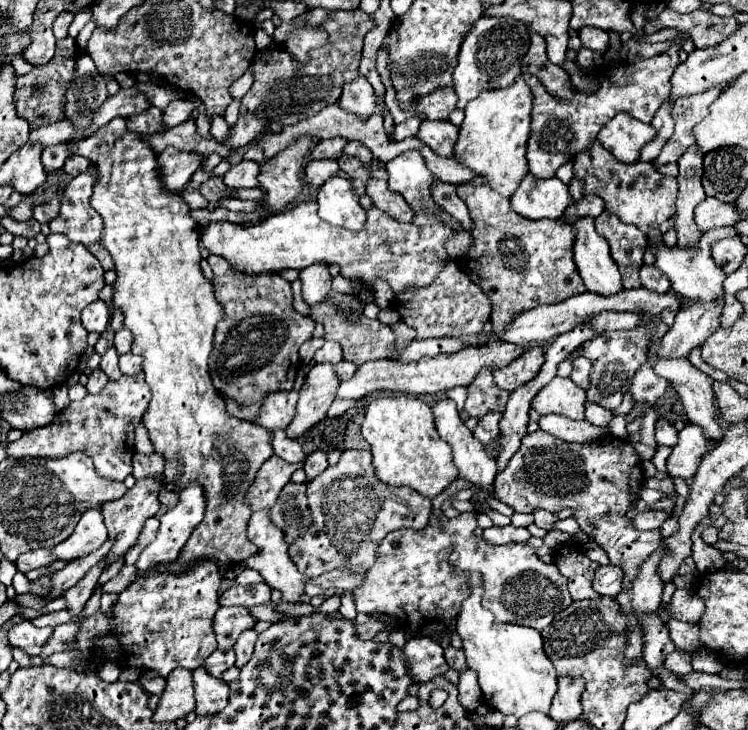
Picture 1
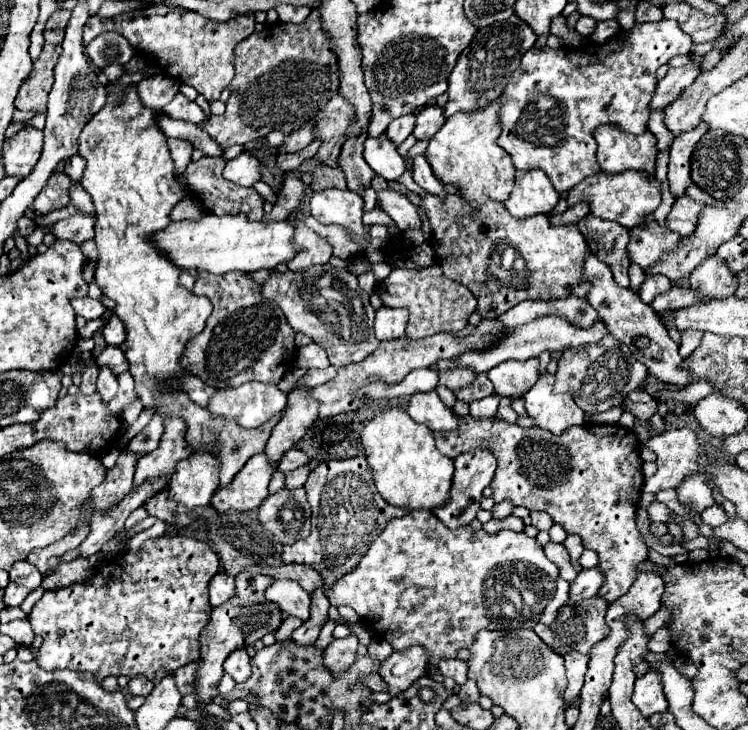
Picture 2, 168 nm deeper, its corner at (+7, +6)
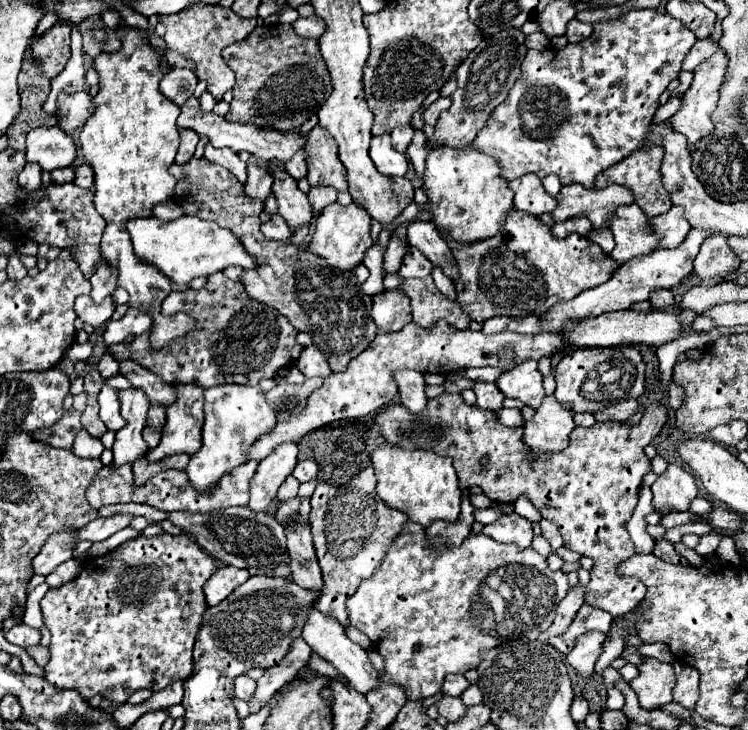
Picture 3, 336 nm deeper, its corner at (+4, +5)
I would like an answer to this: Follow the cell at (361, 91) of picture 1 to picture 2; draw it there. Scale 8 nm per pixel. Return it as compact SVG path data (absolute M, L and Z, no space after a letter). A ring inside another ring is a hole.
M340 93L338 97L332 97L328 107L316 115L316 137L324 141L324 145L318 149L316 159L322 163L336 167L338 155L342 151L342 143L348 139L348 127L356 121L354 107L344 99Z

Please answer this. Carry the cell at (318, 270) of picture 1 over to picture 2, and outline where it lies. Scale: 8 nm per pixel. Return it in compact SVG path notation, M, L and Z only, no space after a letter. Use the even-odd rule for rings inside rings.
M294 223L296 225L296 235L294 235L294 241L300 243L302 251L288 263L290 271L306 271L310 269L312 265L324 265L328 263L328 259L332 257L332 247L330 243L316 235L312 229L304 227L302 223Z

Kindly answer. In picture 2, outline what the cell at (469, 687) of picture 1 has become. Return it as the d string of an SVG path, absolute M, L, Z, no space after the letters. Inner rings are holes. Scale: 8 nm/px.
M468 679L464 685L460 685L460 687L458 687L458 697L460 697L464 703L468 703L468 701L476 703L476 701L478 701L478 697L480 697L480 691L478 691L476 683L474 683L472 679Z

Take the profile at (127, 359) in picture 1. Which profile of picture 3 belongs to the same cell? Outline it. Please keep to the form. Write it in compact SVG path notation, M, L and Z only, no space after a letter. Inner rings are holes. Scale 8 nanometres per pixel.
M103 354L99 364L97 364L97 370L101 372L103 378L111 378L111 376L119 374L119 362L115 362L109 354Z

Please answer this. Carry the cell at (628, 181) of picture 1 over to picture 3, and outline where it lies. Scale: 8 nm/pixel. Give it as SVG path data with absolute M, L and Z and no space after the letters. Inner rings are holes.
M571 184L563 186L555 198L559 202L551 212L555 222L585 216L593 222L593 228L601 228L601 224L609 218L609 214L615 212L617 206L633 204L633 194L619 184L611 184L603 190Z

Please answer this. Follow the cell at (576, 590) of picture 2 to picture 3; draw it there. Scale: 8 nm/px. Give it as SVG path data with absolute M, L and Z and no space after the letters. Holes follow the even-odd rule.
M575 586L573 590L567 592L567 596L561 600L557 612L555 612L555 620L553 624L539 634L539 642L545 642L549 644L549 640L553 636L561 636L567 628L569 628L569 622L575 618L577 610L583 606L583 586Z

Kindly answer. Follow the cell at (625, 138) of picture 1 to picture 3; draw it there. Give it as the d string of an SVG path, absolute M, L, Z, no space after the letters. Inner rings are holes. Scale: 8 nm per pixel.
M651 148L647 152L645 150L635 150L631 156L627 156L625 160L617 162L613 168L599 174L597 180L595 180L595 188L621 184L621 186L625 186L625 188L629 188L633 192L635 204L639 208L643 208L647 218L659 216L659 214L663 214L663 212L667 212L671 208L669 194L667 194L667 190L663 188L663 182L661 182L661 160L663 160L663 148Z

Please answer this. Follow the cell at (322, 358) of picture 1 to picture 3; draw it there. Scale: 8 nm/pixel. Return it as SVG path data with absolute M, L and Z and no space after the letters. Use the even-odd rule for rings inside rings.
M307 346L299 360L297 360L297 368L307 376L307 378L327 378L331 374L331 368L327 364L327 358L315 348L315 346Z

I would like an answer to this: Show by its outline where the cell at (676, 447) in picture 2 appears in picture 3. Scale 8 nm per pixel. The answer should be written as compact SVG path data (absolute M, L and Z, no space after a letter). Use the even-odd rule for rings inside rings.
M669 464L651 490L655 512L687 512L691 500L697 496L697 482L679 464Z

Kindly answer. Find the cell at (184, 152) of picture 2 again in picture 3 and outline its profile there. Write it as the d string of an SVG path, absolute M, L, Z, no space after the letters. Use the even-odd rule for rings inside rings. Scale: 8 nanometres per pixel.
M179 128L179 136L181 136L181 144L179 144L179 152L177 152L175 162L185 164L187 160L193 158L193 152L195 152L197 142L199 142L199 134L185 130L185 128Z

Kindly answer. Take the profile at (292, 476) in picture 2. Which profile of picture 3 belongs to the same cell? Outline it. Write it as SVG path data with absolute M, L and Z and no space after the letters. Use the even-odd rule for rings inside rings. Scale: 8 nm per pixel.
M287 476L287 480L281 484L279 494L277 494L279 502L285 502L285 500L295 498L295 496L297 496L297 488L299 488L299 482L297 482L293 476Z

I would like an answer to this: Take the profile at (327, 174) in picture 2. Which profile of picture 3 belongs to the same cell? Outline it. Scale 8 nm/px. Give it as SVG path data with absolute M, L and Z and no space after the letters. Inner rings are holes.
M317 186L309 190L309 204L313 212L321 212L327 204L333 204L337 198L337 190L331 186Z

